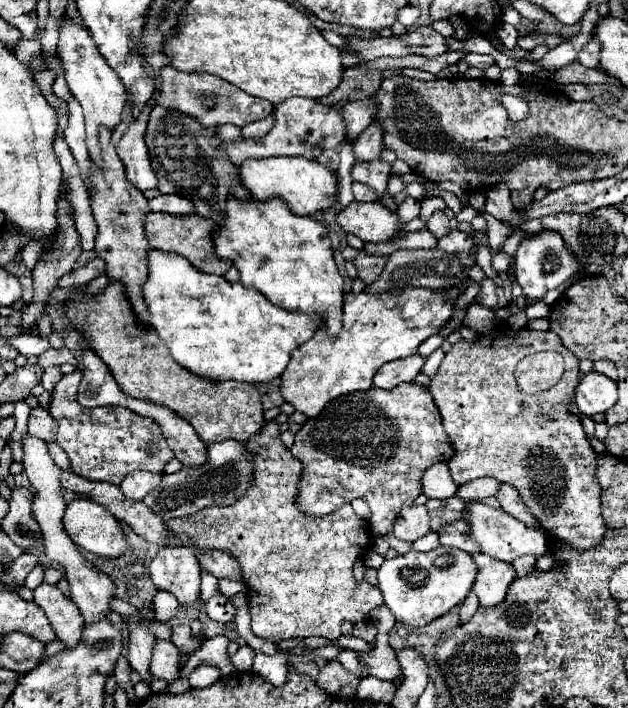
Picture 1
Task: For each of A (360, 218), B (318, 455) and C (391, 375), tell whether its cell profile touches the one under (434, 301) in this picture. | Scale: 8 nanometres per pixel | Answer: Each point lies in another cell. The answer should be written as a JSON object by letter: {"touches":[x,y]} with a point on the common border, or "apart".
{"A":"apart","B":{"touches":[324,406]},"C":{"touches":[389,362]}}

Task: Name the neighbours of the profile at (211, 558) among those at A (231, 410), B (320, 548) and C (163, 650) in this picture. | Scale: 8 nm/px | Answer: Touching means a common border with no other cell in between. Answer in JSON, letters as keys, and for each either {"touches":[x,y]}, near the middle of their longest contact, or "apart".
{"A":"apart","B":{"touches":[227,554]},"C":"apart"}

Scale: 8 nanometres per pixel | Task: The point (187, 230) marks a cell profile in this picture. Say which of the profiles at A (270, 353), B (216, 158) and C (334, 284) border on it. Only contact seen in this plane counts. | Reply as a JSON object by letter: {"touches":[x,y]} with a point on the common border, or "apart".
{"A":{"touches":[188,261]},"B":{"touches":[206,217]},"C":{"touches":[216,251]}}

